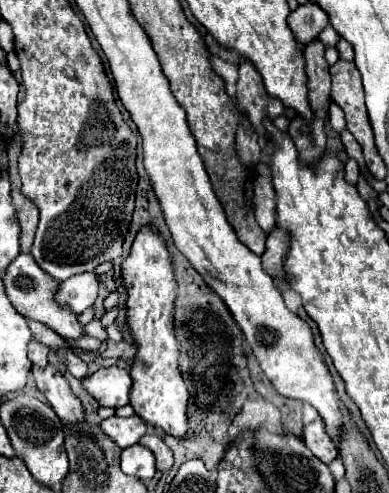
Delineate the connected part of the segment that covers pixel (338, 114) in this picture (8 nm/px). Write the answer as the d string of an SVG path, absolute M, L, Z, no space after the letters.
M330 102L330 110L328 110L328 116L330 116L330 124L334 130L342 132L344 130L344 110L336 104L336 102Z

